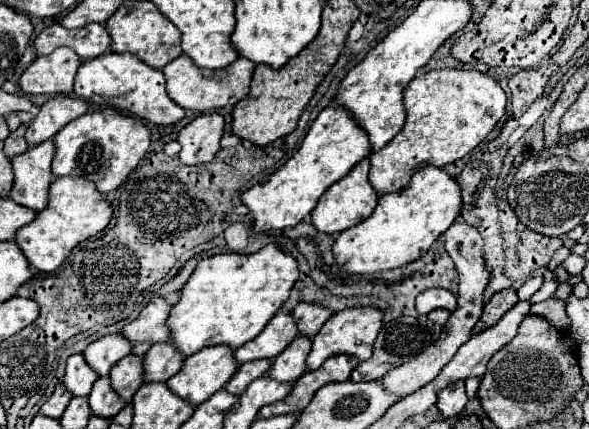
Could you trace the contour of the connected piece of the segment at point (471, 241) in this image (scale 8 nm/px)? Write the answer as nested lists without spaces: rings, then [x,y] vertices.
[[[456,223],[454,227],[450,227],[450,229],[444,231],[442,239],[444,239],[448,255],[456,263],[458,275],[460,275],[458,307],[456,307],[456,311],[452,311],[452,317],[448,319],[448,323],[446,323],[446,327],[444,327],[444,331],[442,331],[442,335],[440,335],[440,339],[436,343],[432,343],[426,351],[422,351],[412,361],[400,365],[398,369],[390,369],[390,373],[386,373],[386,377],[378,379],[388,393],[394,393],[398,397],[414,393],[416,389],[420,389],[426,383],[430,383],[436,377],[436,373],[454,357],[454,353],[472,337],[472,329],[474,329],[476,321],[482,315],[484,287],[488,283],[488,277],[490,277],[488,271],[486,271],[486,267],[484,267],[484,259],[482,259],[482,245],[484,245],[482,235],[474,227],[470,227],[466,223]]]

